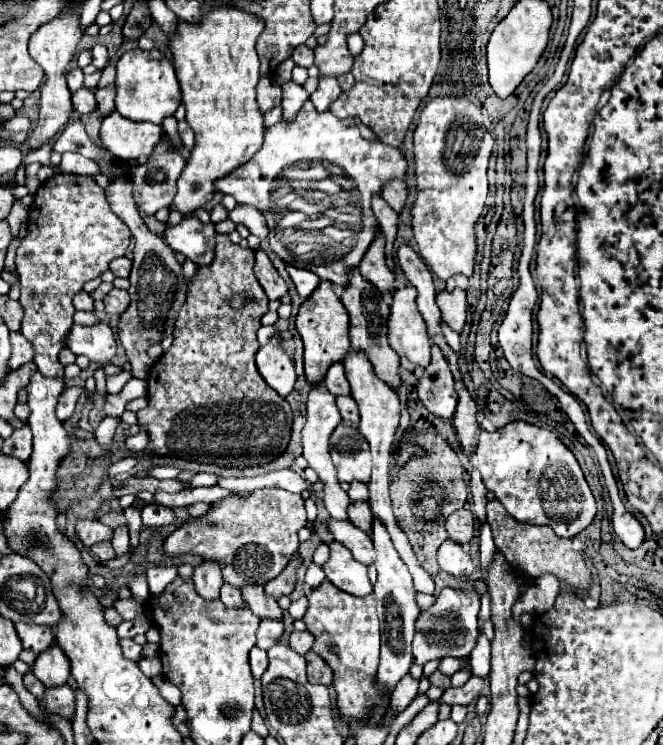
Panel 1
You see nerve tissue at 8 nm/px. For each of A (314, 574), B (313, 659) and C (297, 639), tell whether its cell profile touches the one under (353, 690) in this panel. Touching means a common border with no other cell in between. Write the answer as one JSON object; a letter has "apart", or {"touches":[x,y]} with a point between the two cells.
{"A":{"touches":[316,585]},"B":{"touches":[325,663]},"C":{"touches":[313,636]}}

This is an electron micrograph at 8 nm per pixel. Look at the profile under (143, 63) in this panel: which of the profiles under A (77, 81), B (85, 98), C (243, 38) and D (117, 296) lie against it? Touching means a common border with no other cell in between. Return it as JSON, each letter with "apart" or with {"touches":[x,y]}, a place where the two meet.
{"A":"apart","B":"apart","C":{"touches":[177,79]},"D":"apart"}

